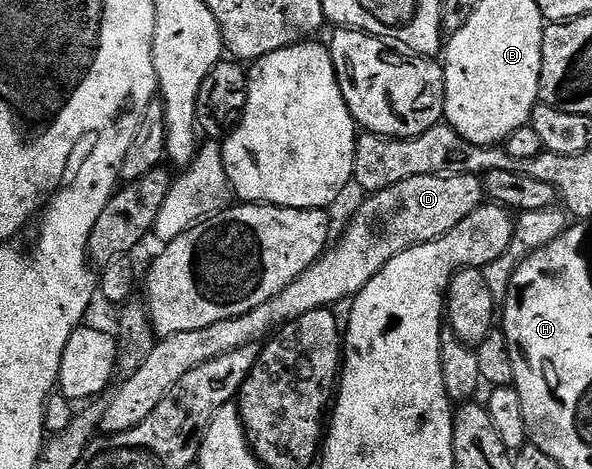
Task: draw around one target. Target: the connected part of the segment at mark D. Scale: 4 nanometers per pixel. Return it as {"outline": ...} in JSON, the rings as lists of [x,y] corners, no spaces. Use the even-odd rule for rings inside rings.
{"outline":[[[427,175],[410,177],[390,189],[369,194],[365,199],[368,200],[357,209],[340,244],[325,250],[313,267],[306,269],[273,299],[258,305],[258,309],[250,309],[250,313],[206,325],[206,329],[163,336],[154,353],[146,357],[142,369],[138,369],[134,377],[123,380],[116,396],[107,402],[100,431],[115,433],[137,427],[158,409],[160,402],[190,369],[198,369],[198,365],[206,365],[206,361],[214,361],[226,353],[259,344],[285,323],[292,323],[306,313],[331,308],[331,303],[340,303],[343,299],[351,300],[384,266],[394,261],[398,253],[450,233],[454,225],[466,221],[474,209],[482,206],[486,196],[483,182],[477,176]]]}

